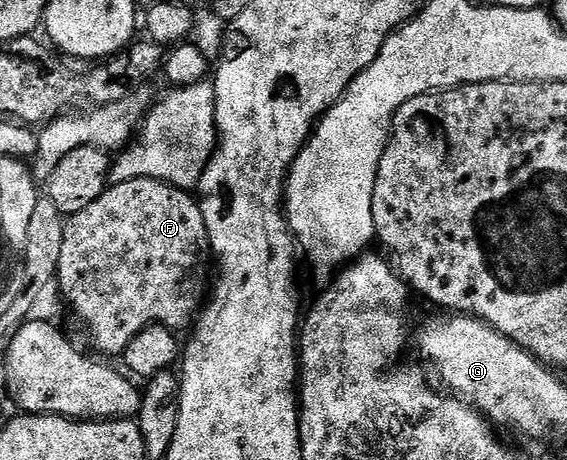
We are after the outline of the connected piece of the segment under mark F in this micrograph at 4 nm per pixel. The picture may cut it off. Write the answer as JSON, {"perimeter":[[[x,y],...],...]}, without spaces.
{"perimeter":[[[154,178],[131,179],[127,183],[119,183],[106,188],[105,192],[91,203],[91,207],[83,207],[83,211],[72,214],[68,218],[65,234],[63,235],[63,251],[59,254],[59,271],[57,272],[56,288],[61,288],[73,317],[89,332],[89,341],[101,353],[124,354],[125,348],[133,342],[138,335],[148,329],[150,325],[162,325],[164,329],[180,331],[188,330],[194,324],[195,318],[203,308],[207,297],[207,286],[211,281],[211,246],[207,235],[207,223],[203,223],[201,202],[192,192],[177,189],[167,182],[157,181]]]}

